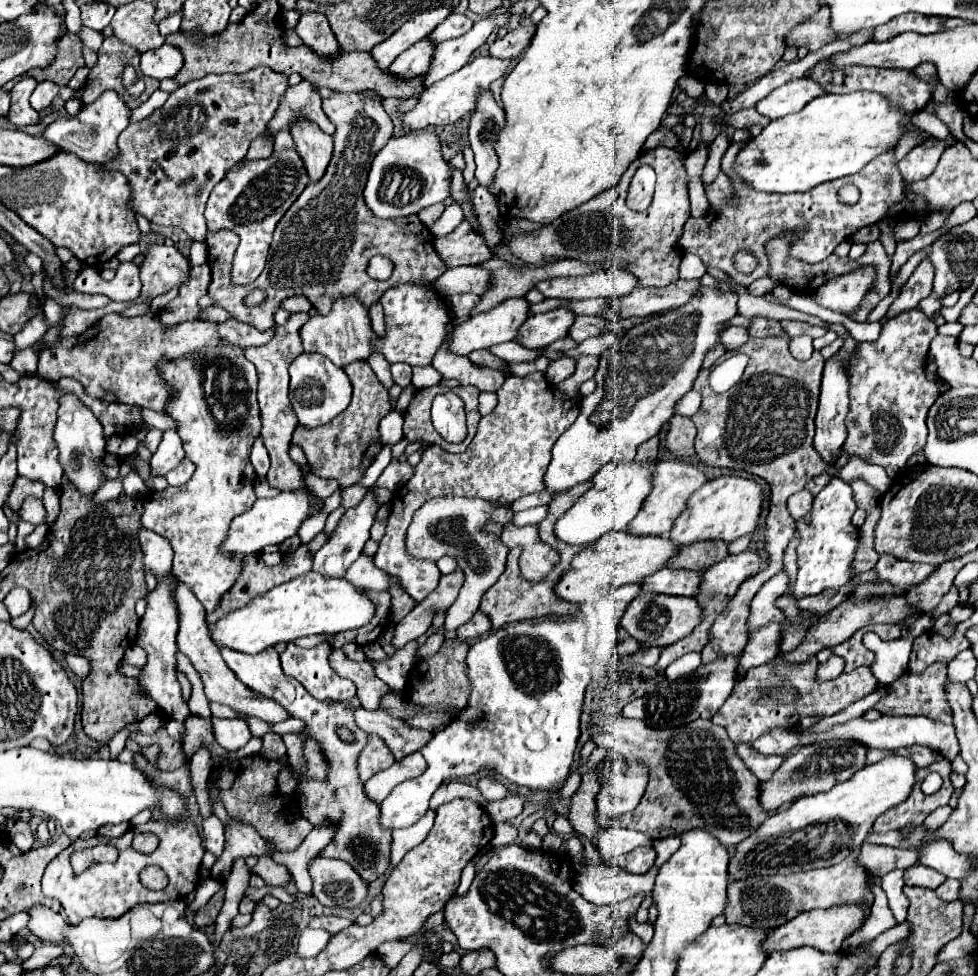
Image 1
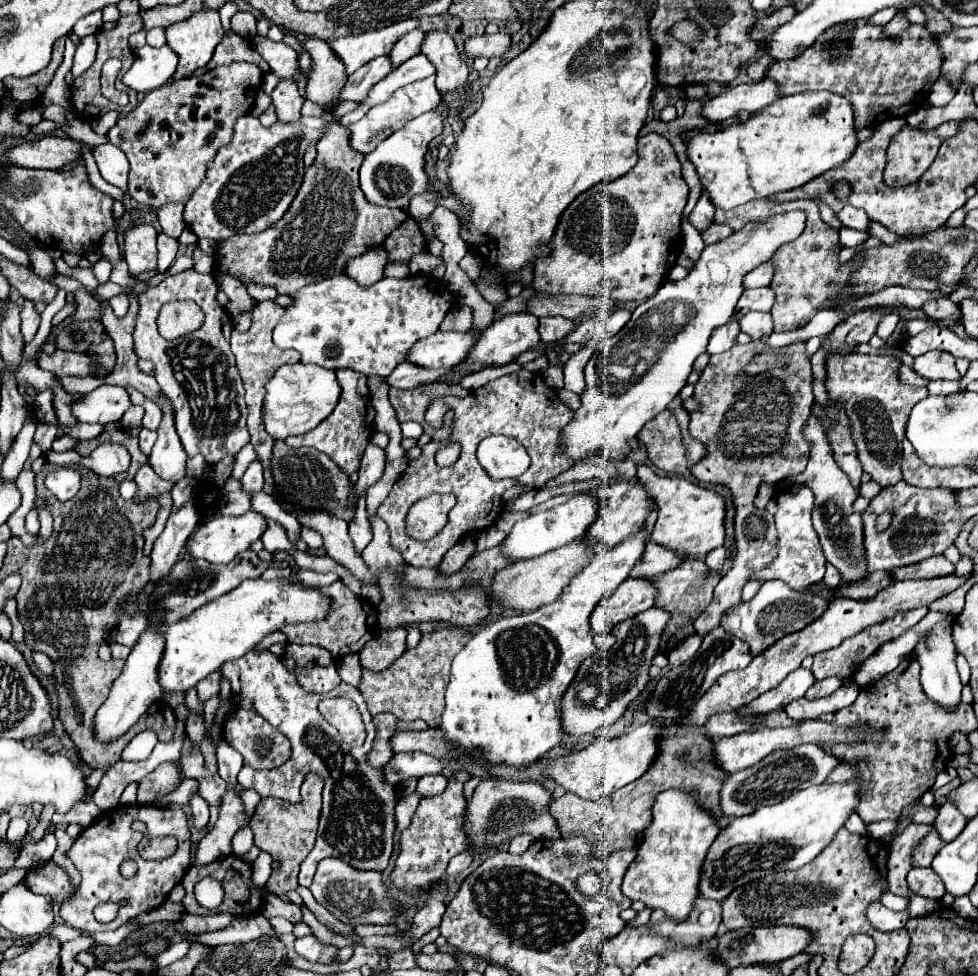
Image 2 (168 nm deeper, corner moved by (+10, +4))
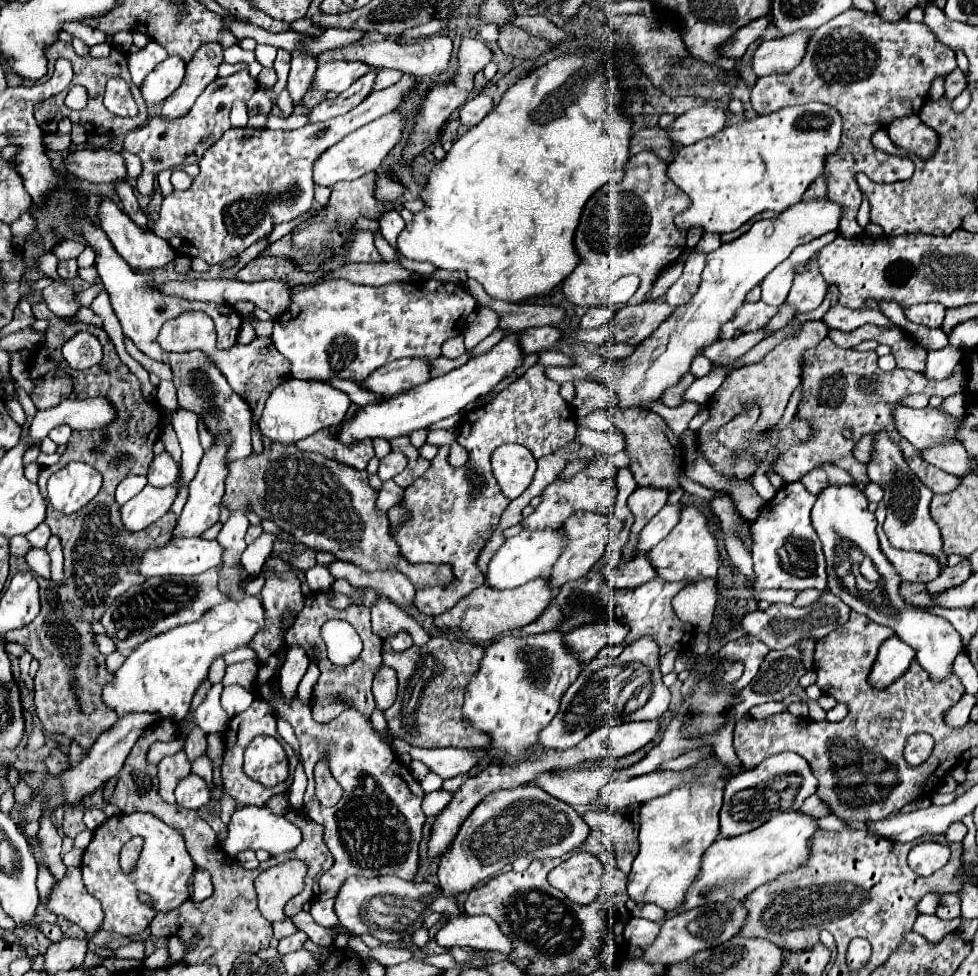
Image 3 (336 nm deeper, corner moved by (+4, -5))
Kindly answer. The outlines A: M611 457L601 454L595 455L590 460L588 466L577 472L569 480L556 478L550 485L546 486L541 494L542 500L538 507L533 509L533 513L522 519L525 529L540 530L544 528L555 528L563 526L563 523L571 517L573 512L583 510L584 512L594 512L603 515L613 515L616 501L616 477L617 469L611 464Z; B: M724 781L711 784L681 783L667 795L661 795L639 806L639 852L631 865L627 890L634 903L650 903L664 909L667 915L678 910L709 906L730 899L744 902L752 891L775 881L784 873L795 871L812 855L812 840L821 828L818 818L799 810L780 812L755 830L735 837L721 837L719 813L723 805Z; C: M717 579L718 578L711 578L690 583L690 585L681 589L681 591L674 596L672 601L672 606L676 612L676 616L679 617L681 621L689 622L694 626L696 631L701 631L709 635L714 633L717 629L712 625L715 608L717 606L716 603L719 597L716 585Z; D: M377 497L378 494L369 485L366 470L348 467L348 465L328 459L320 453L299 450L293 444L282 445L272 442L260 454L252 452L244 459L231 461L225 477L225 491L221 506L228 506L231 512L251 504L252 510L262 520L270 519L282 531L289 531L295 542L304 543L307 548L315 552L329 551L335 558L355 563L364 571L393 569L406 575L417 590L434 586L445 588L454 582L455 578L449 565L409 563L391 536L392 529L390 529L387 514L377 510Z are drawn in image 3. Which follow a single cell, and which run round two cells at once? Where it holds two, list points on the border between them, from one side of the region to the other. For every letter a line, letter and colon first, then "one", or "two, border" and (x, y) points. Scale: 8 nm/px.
A: one
B: two, border (719, 835), (703, 853), (699, 871), (688, 886), (680, 908)
C: one
D: one

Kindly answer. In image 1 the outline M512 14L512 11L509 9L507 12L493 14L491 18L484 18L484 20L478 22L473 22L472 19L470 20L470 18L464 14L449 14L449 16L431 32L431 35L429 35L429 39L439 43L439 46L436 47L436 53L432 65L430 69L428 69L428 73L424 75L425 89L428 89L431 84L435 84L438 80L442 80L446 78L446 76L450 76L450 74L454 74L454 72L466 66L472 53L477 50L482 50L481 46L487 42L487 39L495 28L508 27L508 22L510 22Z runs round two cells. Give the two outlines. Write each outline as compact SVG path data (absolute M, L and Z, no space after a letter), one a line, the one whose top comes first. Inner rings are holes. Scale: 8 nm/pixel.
M510 9L507 12L493 14L491 18L484 18L484 20L475 22L464 36L439 43L432 65L428 69L428 73L424 75L425 89L466 66L472 53L482 50L481 46L487 42L495 28L508 27L512 14Z
M451 13L431 32L429 39L432 39L433 42L442 43L446 40L460 38L469 32L474 24L475 22L464 14Z

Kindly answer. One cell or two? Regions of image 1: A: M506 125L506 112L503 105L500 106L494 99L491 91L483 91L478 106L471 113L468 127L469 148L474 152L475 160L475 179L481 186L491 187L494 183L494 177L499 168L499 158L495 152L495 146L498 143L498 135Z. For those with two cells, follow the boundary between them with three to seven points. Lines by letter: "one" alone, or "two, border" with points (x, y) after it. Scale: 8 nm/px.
A: one

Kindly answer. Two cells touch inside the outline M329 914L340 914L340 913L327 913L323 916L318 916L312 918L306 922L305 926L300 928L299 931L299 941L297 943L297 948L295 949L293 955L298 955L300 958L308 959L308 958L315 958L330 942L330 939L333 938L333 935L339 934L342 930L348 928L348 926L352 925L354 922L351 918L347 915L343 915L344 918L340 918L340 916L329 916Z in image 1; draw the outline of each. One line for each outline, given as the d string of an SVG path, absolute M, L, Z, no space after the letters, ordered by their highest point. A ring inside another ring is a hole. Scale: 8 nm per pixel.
M327 913L323 916L318 916L315 918L312 918L306 922L305 926L312 928L312 929L323 929L327 932L330 932L330 934L335 935L339 934L342 930L348 928L348 926L352 925L354 922L351 918L349 918L347 915L343 915L344 918L340 918L340 916L329 916L329 914L340 914L340 913Z
M307 926L300 928L299 941L293 955L300 958L315 958L330 942L333 935L323 929L312 929Z

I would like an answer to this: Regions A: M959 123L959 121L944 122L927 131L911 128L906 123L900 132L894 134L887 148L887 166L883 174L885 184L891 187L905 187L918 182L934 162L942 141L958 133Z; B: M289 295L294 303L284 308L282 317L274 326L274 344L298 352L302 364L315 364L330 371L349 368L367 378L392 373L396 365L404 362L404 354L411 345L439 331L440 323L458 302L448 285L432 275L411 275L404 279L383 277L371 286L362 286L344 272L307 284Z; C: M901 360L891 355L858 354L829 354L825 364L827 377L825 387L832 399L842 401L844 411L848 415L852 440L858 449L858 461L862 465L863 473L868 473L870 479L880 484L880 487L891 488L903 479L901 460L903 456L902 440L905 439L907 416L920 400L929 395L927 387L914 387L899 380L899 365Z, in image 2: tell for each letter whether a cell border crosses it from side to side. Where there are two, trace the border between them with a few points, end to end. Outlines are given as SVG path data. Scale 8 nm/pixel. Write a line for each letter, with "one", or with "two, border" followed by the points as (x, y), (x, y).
A: one
B: one
C: one

